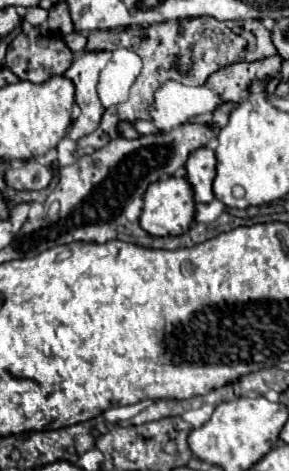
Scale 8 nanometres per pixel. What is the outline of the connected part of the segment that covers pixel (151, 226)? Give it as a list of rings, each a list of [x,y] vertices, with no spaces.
[[[167,178],[161,182],[153,182],[147,188],[143,200],[145,200],[145,204],[143,204],[143,214],[139,218],[139,224],[151,236],[181,236],[189,230],[189,226],[195,218],[193,188],[185,178]]]

